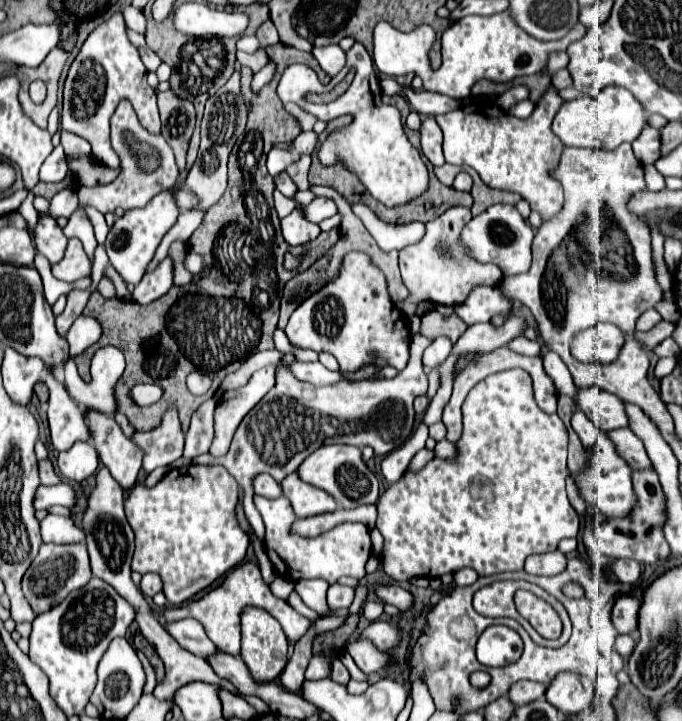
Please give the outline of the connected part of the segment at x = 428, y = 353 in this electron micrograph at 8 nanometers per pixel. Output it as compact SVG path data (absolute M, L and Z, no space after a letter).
M439 336L423 354L423 364L429 368L435 368L439 362L447 358L447 352L451 352L451 340L447 336Z

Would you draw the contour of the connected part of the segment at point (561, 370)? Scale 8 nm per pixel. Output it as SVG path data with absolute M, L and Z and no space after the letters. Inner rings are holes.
M545 352L545 356L543 356L543 366L545 366L545 372L553 378L555 386L557 386L557 390L559 390L561 394L575 396L575 390L577 390L577 388L575 388L571 376L569 376L567 366L563 364L563 360L559 360L557 354Z

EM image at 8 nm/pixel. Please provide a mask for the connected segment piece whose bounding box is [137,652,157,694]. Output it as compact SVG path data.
M137 652L137 656L139 656L139 660L141 660L141 664L143 664L145 676L147 676L147 680L145 680L145 686L143 686L143 694L149 694L149 692L153 692L153 688L157 686L155 672L153 672L153 666L149 664L149 660L145 658L145 654L143 654L143 652Z

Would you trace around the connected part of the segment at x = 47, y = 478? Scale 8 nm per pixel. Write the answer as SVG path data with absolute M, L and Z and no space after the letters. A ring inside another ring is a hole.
M39 460L39 480L41 480L41 484L57 484L57 482L61 482L61 478L55 474L55 470L53 470L53 464L51 464L51 460Z

